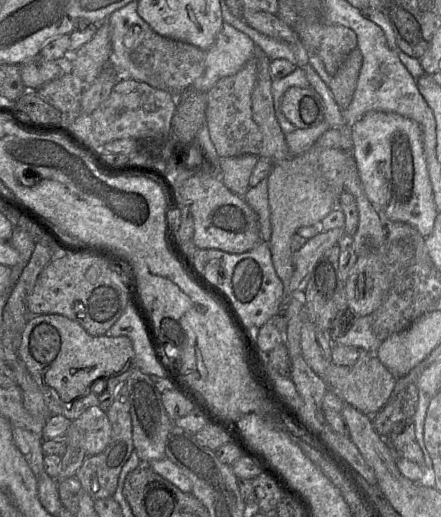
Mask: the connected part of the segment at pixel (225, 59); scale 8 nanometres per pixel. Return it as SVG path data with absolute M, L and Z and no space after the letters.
M224 22L212 47L205 51L205 71L191 88L208 93L223 77L238 72L252 57L256 57L255 43L243 32Z

